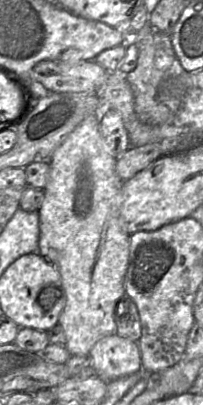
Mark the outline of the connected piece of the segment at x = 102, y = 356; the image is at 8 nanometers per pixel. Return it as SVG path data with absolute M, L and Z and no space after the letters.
M116 332L99 339L91 348L89 359L95 375L106 382L142 369L138 343Z

